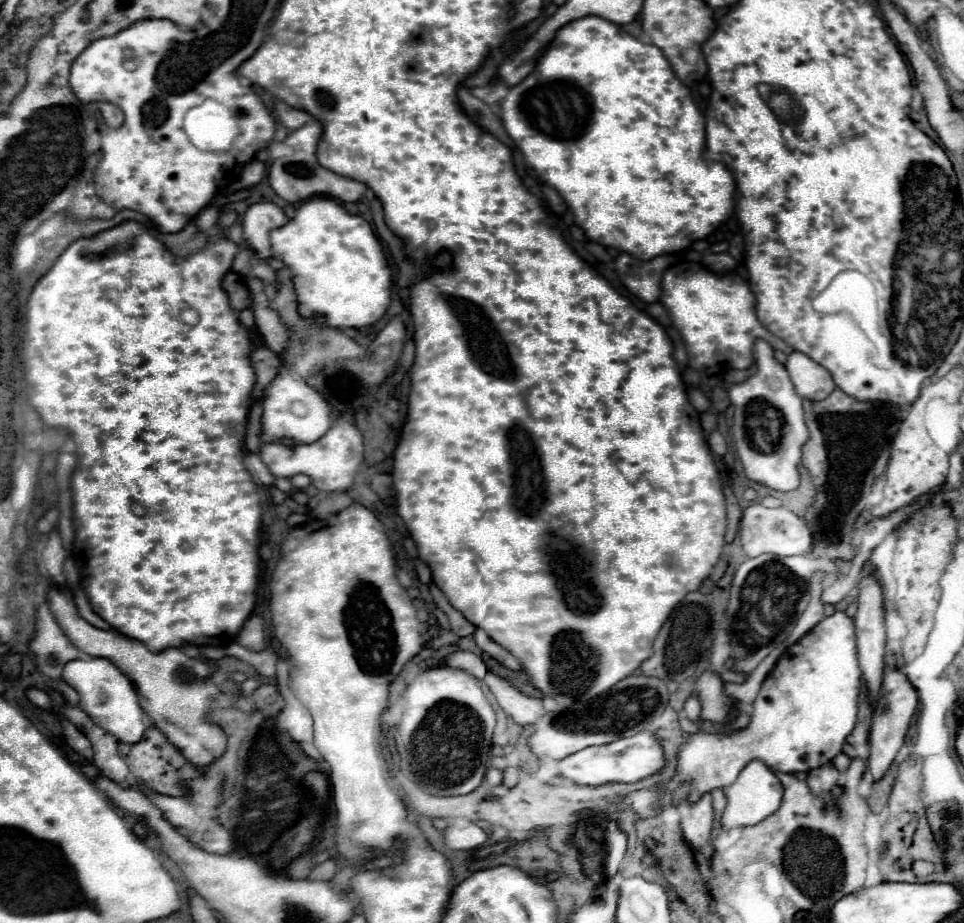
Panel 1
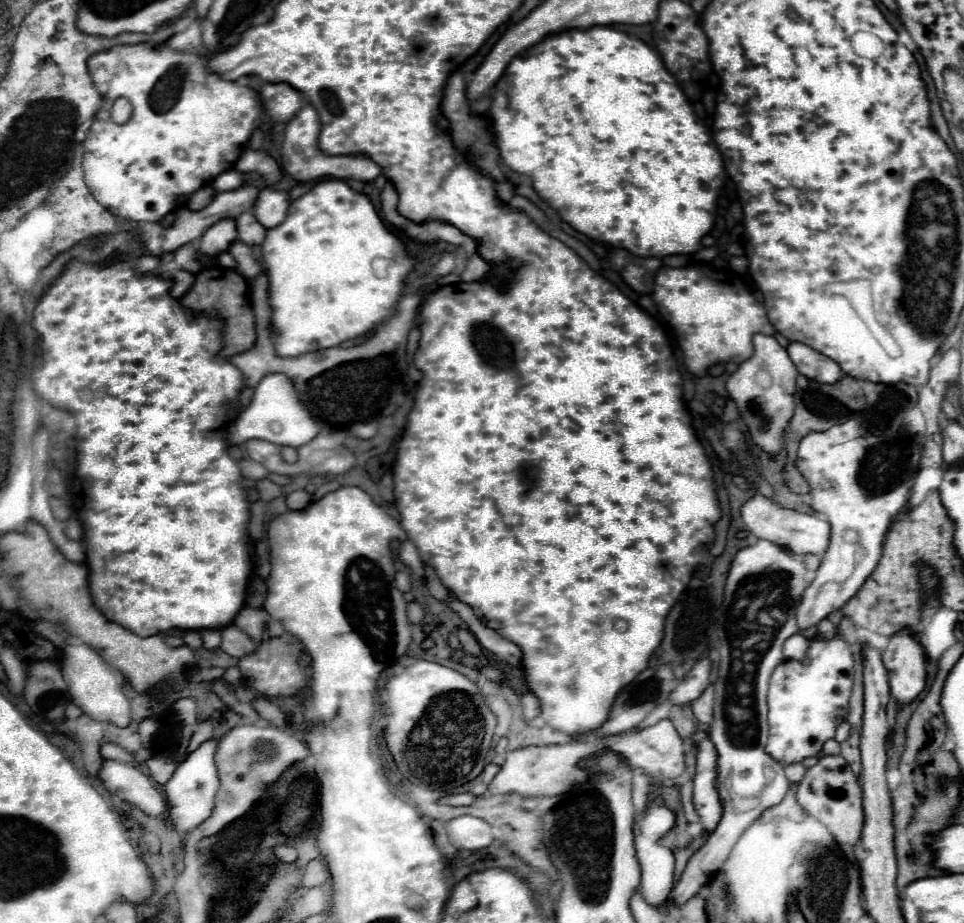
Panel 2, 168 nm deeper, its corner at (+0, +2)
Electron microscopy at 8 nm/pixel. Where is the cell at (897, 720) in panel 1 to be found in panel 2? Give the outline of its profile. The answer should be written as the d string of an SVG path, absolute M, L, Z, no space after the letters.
M908 629L898 631L890 637L882 661L888 669L890 695L900 705L914 701L926 687L926 651L918 639Z

